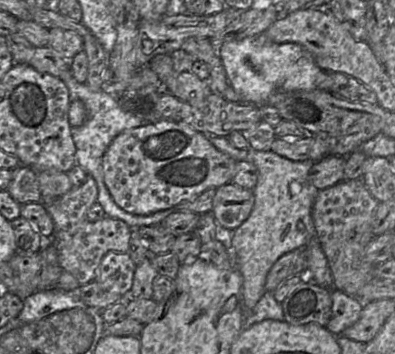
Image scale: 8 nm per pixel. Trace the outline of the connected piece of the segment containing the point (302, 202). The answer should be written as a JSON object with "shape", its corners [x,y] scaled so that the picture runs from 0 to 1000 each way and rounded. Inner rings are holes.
{"shape":[[[635,415],[628,421],[625,452],[638,458],[653,477],[653,508],[638,534],[646,571],[628,616],[590,650],[585,698],[577,703],[577,715],[585,751],[603,760],[613,774],[618,864],[623,876],[638,876],[673,825],[676,774],[704,729],[752,701],[770,701],[790,672],[800,669],[790,585],[808,534],[780,508],[782,480],[795,463],[792,452],[744,455],[686,424],[661,427]]]}

